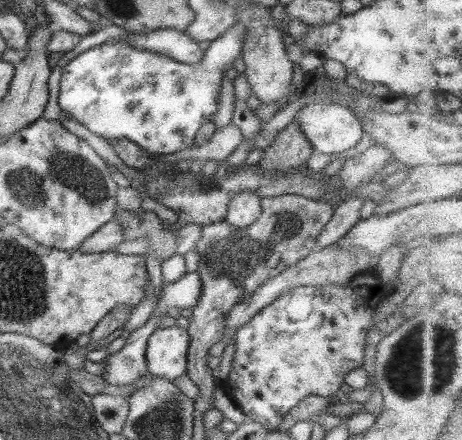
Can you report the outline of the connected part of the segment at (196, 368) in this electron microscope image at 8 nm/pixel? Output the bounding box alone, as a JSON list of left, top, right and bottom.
[186,194,334,397]

